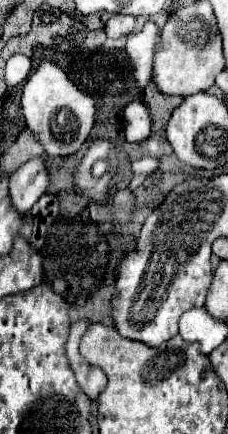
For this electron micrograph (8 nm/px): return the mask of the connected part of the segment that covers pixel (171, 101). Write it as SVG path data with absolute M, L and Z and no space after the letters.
M151 82L145 90L145 102L149 106L149 114L153 120L153 134L155 138L165 136L165 126L173 114L173 110L183 102L181 96L163 96L157 86Z

